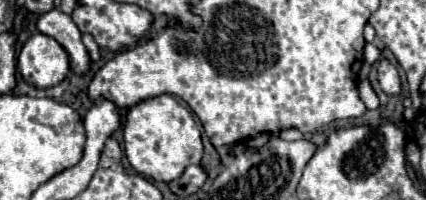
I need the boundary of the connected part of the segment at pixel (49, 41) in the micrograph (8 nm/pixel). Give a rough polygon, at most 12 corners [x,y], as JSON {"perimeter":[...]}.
{"perimeter":[[32,34],[18,56],[34,88],[60,84],[70,72],[66,50]]}

